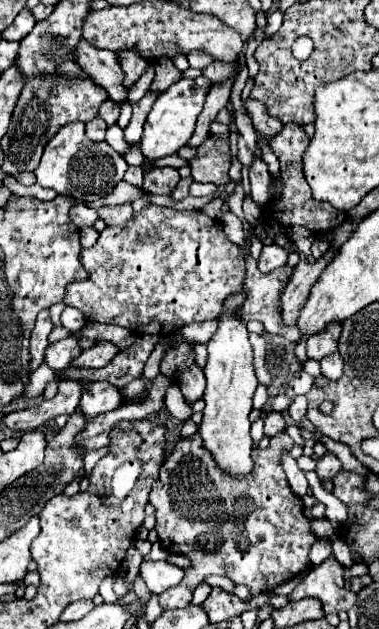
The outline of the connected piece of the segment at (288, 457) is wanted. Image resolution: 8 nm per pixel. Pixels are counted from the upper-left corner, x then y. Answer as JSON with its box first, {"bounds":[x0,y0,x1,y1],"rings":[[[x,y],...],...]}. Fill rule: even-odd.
{"bounds":[280,450,308,496],"rings":[[[288,450],[282,452],[282,458],[280,460],[282,460],[282,466],[284,466],[284,472],[288,476],[288,484],[290,484],[292,492],[298,494],[298,496],[304,496],[308,492],[308,480],[304,478],[304,474],[298,468],[296,460],[292,458],[292,454]]]}

